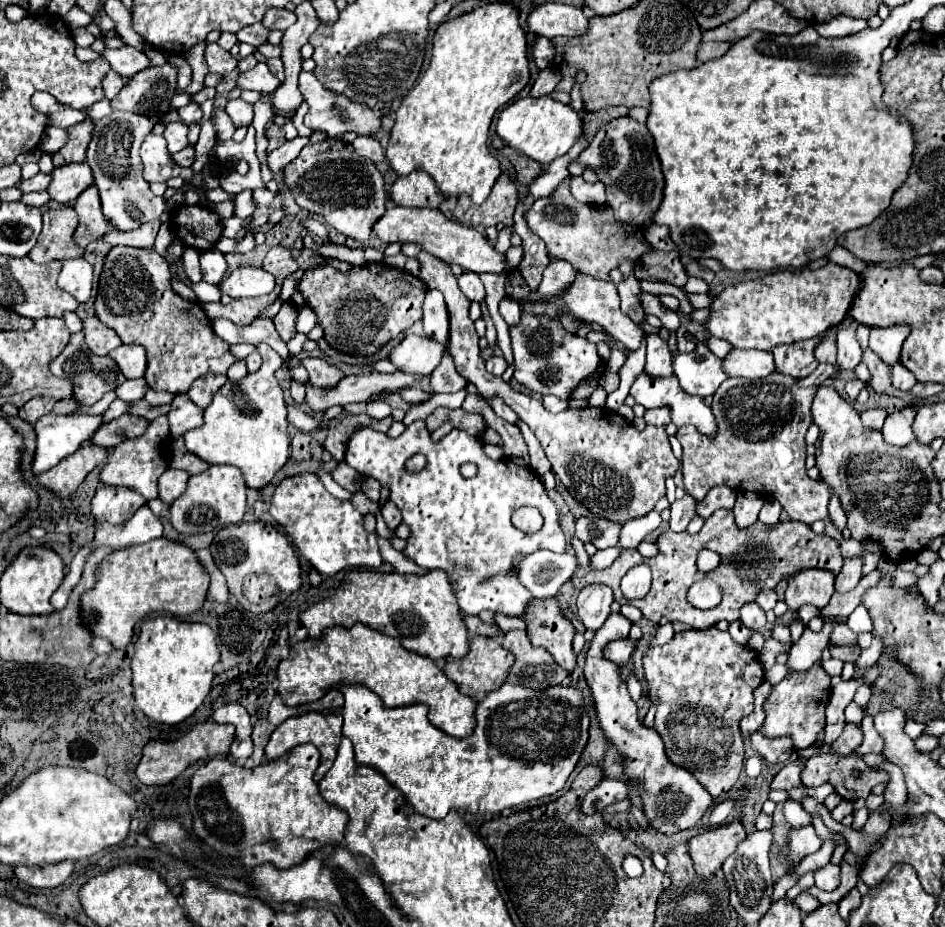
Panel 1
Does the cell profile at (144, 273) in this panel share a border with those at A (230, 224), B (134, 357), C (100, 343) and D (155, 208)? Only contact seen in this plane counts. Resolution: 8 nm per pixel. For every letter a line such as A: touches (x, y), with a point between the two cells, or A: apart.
A: apart
B: touches (145, 354)
C: touches (110, 328)
D: apart

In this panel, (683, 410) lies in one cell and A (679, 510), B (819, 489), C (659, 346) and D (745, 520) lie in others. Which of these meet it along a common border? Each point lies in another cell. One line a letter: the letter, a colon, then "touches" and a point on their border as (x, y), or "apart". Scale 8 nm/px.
A: apart
B: touches (702, 433)
C: touches (655, 375)
D: apart

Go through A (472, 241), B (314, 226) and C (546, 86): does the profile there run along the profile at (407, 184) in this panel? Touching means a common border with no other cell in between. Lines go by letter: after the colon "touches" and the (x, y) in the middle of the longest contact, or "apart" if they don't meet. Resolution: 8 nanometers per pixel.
A: touches (413, 207)
B: apart
C: apart

